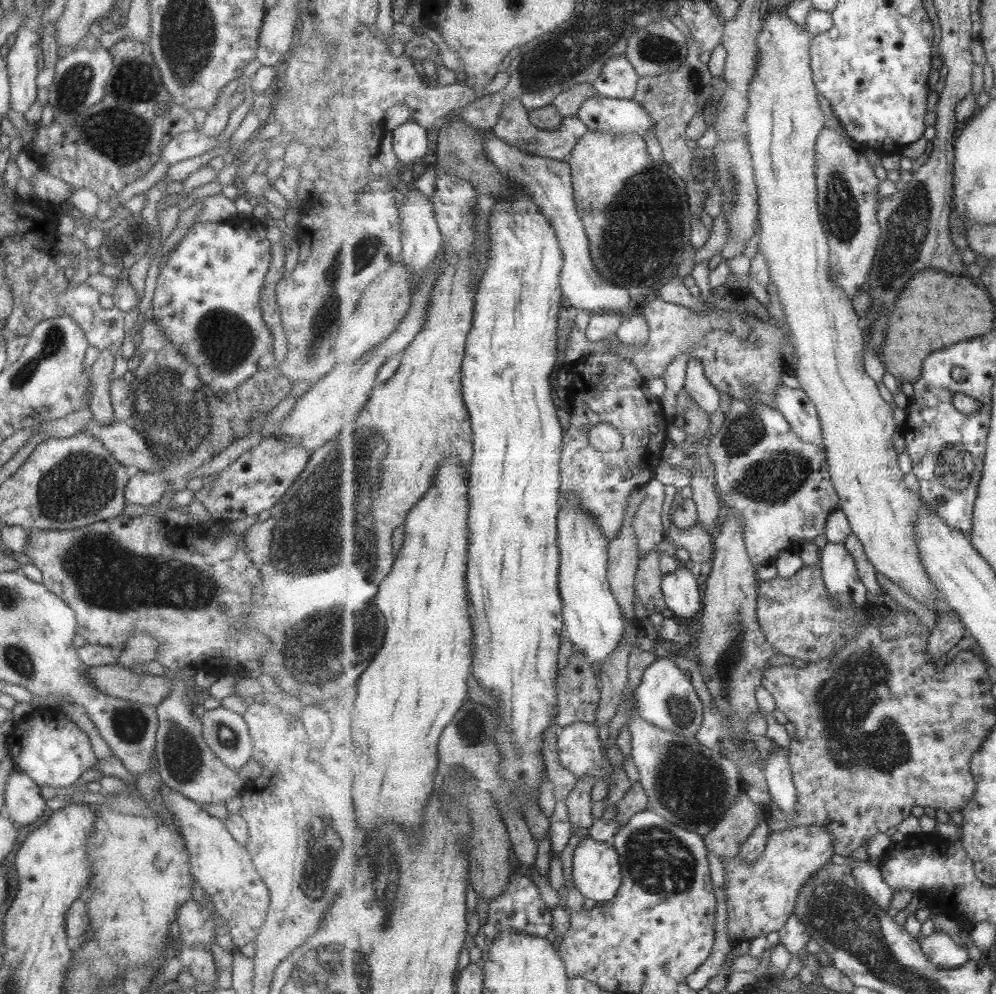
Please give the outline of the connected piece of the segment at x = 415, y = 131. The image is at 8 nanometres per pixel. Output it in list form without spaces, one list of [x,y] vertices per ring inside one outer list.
[[[409,118],[394,130],[394,151],[401,166],[411,168],[429,152],[428,128]]]

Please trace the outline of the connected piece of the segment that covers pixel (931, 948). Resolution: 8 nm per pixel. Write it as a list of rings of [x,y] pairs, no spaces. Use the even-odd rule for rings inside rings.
[[[934,931],[920,941],[926,956],[941,969],[957,969],[969,962],[967,949],[959,946],[949,934]]]

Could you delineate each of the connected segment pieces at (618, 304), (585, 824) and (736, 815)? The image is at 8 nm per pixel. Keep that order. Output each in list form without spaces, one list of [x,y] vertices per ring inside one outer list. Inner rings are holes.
[[[479,128],[484,136],[486,153],[509,180],[517,181],[530,195],[531,198],[541,207],[551,226],[559,237],[565,255],[565,264],[562,272],[562,287],[564,296],[574,309],[588,310],[591,314],[617,313],[622,316],[631,315],[640,309],[636,306],[629,290],[609,282],[602,277],[597,270],[591,247],[590,238],[587,235],[583,219],[576,207],[576,196],[572,175],[572,166],[568,161],[554,158],[529,155],[497,138],[490,130]]]
[[[581,777],[572,793],[568,794],[566,803],[570,810],[570,819],[572,826],[576,829],[587,828],[587,834],[579,843],[589,837],[589,829],[594,823],[593,814],[593,786],[595,786],[595,777]]]
[[[743,789],[738,802],[727,811],[714,831],[704,837],[708,850],[720,856],[723,862],[725,859],[739,857],[742,844],[758,827],[758,822],[767,819],[765,812]]]

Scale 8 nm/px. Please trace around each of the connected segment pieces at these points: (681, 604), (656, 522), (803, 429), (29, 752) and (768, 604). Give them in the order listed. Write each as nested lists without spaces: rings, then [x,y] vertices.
[[[683,565],[675,572],[665,575],[662,589],[668,608],[673,611],[675,617],[691,621],[699,610],[703,610],[699,582],[693,576],[689,565]]]
[[[651,480],[646,485],[647,499],[643,501],[635,520],[633,528],[638,538],[640,548],[639,560],[656,550],[657,544],[663,542],[665,537],[665,526],[663,526],[663,506],[665,506],[665,484],[659,480]]]
[[[783,385],[776,392],[776,408],[790,422],[801,441],[824,449],[822,421],[815,401],[802,389]]]
[[[41,706],[33,710],[20,720],[15,720],[12,731],[6,736],[8,755],[14,766],[23,771],[36,785],[51,786],[51,788],[68,787],[88,768],[95,768],[98,759],[91,751],[87,734],[79,729],[58,707]]]
[[[822,564],[804,566],[797,575],[760,583],[758,623],[767,640],[783,655],[805,663],[817,663],[845,648],[860,632],[863,624],[855,622],[857,607],[841,609],[830,598]]]

